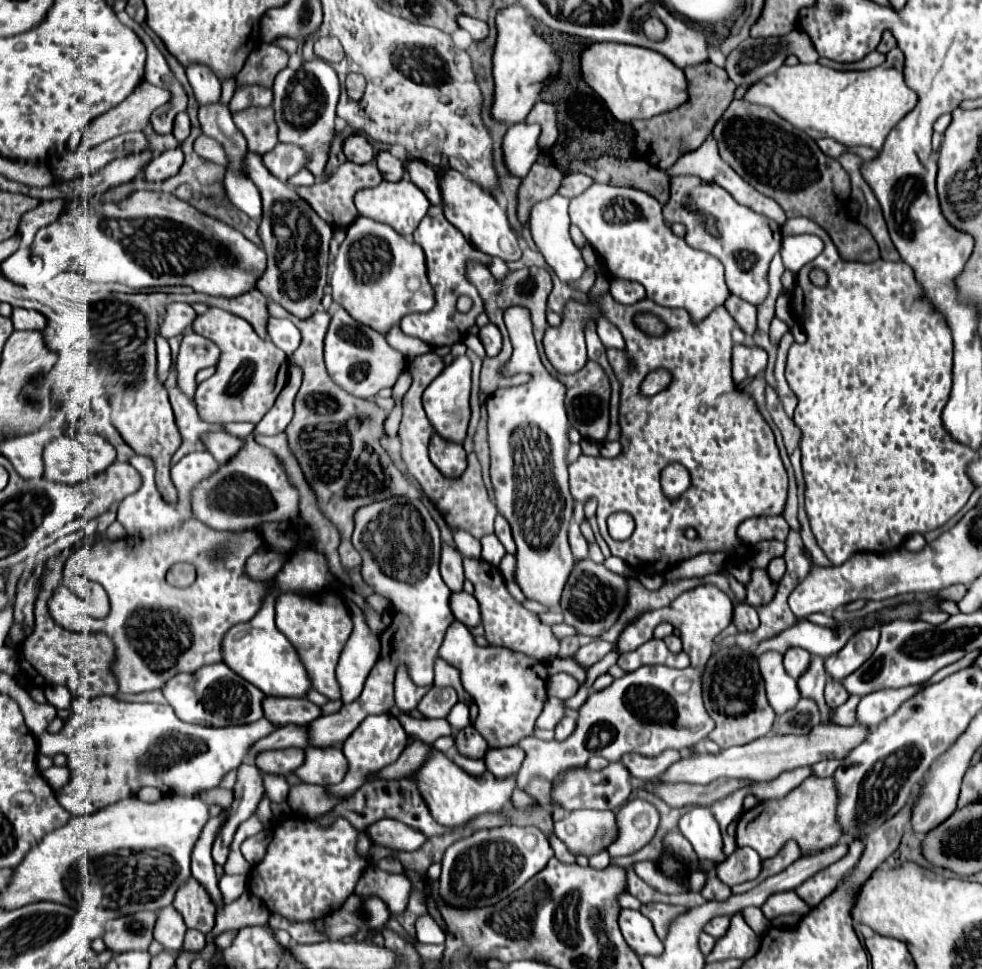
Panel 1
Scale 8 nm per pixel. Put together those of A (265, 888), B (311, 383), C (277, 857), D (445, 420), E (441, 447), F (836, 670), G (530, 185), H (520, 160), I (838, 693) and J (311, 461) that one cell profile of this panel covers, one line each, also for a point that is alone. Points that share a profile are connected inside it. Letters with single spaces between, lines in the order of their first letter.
A C
B J
D
E
F
G
H
I

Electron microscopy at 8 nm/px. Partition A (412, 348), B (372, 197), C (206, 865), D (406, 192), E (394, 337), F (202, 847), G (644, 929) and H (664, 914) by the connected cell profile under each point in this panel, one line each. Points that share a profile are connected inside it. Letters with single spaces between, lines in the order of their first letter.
A E
B D
C F
G
H

